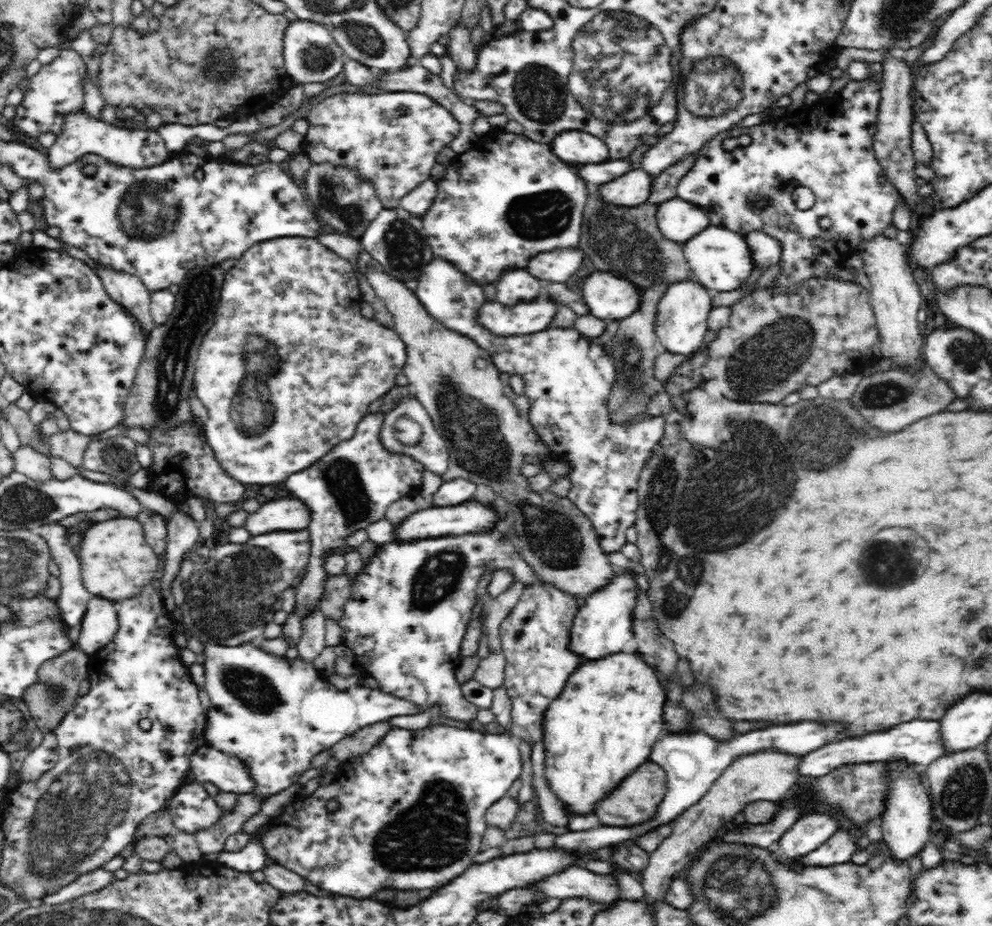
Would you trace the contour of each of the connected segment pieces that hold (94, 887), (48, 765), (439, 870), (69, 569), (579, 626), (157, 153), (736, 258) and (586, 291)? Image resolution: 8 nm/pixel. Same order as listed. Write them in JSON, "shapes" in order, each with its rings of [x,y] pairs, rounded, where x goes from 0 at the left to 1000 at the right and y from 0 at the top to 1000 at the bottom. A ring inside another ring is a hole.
{"shapes":[[[[96,938],[91,943],[81,946],[73,955],[66,956],[57,965],[42,970],[41,974],[52,978],[66,976],[66,974],[75,972],[77,969],[102,961],[103,958],[109,958],[111,954],[115,954],[116,951],[116,944],[113,942]]],[[[51,790],[44,794],[40,805],[30,810],[23,821],[19,832],[22,837],[21,844],[35,843],[40,840],[46,833],[54,829],[58,819],[58,798],[54,790]]],[[[436,781],[425,788],[409,788],[408,786],[396,785],[371,812],[345,824],[336,846],[323,847],[315,856],[315,860],[303,857],[287,870],[284,879],[274,882],[267,890],[267,892],[271,892],[271,896],[263,901],[264,917],[268,919],[268,925],[274,928],[276,933],[298,942],[308,951],[321,957],[324,963],[366,971],[377,969],[385,961],[421,963],[435,959],[442,960],[449,957],[450,954],[454,954],[462,945],[466,945],[472,938],[472,935],[476,934],[476,928],[486,920],[487,903],[491,892],[489,887],[490,875],[500,864],[510,859],[518,842],[522,842],[524,836],[526,836],[526,816],[522,805],[523,799],[516,795],[516,792],[512,793],[512,788],[509,788],[506,793],[492,793],[491,790],[478,788],[478,786],[466,787],[442,781]],[[335,862],[339,862],[341,868],[343,868],[341,877],[331,877],[331,873],[329,873],[329,866],[335,864]]],[[[50,564],[50,566],[42,566],[38,576],[47,584],[51,603],[58,609],[61,638],[56,646],[57,652],[65,672],[72,677],[81,676],[87,654],[89,654],[93,644],[83,633],[81,607],[69,589],[69,582],[65,579],[68,572],[69,570],[66,568]]],[[[622,617],[616,630],[604,639],[597,640],[592,648],[585,650],[577,680],[575,680],[574,702],[587,713],[603,713],[613,707],[629,703],[639,692],[637,661],[641,652],[643,632],[635,617]]],[[[87,121],[73,122],[67,127],[67,136],[56,148],[54,156],[48,160],[48,176],[51,181],[60,184],[69,177],[88,166],[98,166],[105,172],[125,179],[126,181],[153,181],[164,177],[174,165],[166,158],[165,150],[158,140],[144,138],[143,136],[129,139],[117,137],[115,134],[89,126]]],[[[716,243],[710,251],[706,249],[706,253],[694,257],[688,262],[688,268],[700,301],[720,316],[736,315],[746,311],[750,302],[756,298],[756,294],[760,292],[758,274],[750,257],[738,248]]],[[[609,293],[599,294],[591,300],[586,320],[598,342],[625,347],[643,335],[647,314],[637,305]]]]}

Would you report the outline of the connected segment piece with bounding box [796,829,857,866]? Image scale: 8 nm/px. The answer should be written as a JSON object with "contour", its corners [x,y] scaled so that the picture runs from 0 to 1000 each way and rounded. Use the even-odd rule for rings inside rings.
{"contour":[[[847,895],[835,905],[829,914],[802,929],[805,933],[815,935],[835,935],[858,930],[859,923],[863,919],[863,905],[857,897]]]}

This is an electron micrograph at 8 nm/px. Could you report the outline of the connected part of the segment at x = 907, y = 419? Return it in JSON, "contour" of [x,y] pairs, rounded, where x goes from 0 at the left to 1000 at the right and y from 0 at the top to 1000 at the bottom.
{"contour":[[[931,392],[931,397],[925,404],[916,403],[916,400],[908,397],[899,397],[895,402],[870,407],[863,423],[857,430],[857,437],[861,437],[867,444],[867,449],[871,450],[880,463],[903,467],[903,464],[911,464],[911,460],[917,460],[919,456],[925,456],[927,451],[940,449],[944,445],[952,445],[962,430],[964,428],[956,413],[946,408]]]}

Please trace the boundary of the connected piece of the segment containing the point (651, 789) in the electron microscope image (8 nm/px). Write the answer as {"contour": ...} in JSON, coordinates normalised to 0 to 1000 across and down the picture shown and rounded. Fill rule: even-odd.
{"contour":[[[653,821],[633,840],[629,840],[629,844],[625,844],[625,849],[621,849],[621,853],[617,853],[617,857],[613,857],[613,862],[605,866],[605,870],[601,870],[601,881],[605,883],[607,890],[613,892],[641,892],[645,888],[651,888],[660,880],[663,869],[668,865],[671,850],[671,834],[664,825]],[[619,881],[627,881],[627,883],[619,883]]]}

